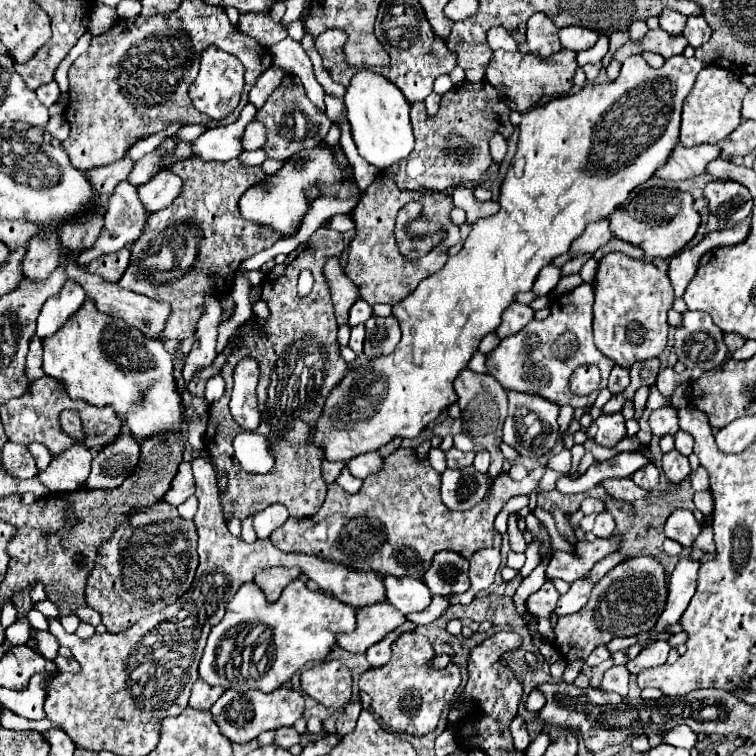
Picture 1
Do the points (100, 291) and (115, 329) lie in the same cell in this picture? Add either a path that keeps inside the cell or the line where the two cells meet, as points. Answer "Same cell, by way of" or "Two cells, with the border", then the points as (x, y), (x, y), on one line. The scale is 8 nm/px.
Two cells, with the border (87, 299), (93, 300), (100, 312), (111, 316), (113, 319), (122, 319), (129, 327), (143, 332), (146, 338), (161, 339)

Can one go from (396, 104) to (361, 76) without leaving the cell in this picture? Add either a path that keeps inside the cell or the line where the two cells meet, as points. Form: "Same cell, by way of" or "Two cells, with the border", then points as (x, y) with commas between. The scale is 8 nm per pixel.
Same cell, by way of (379, 90)

